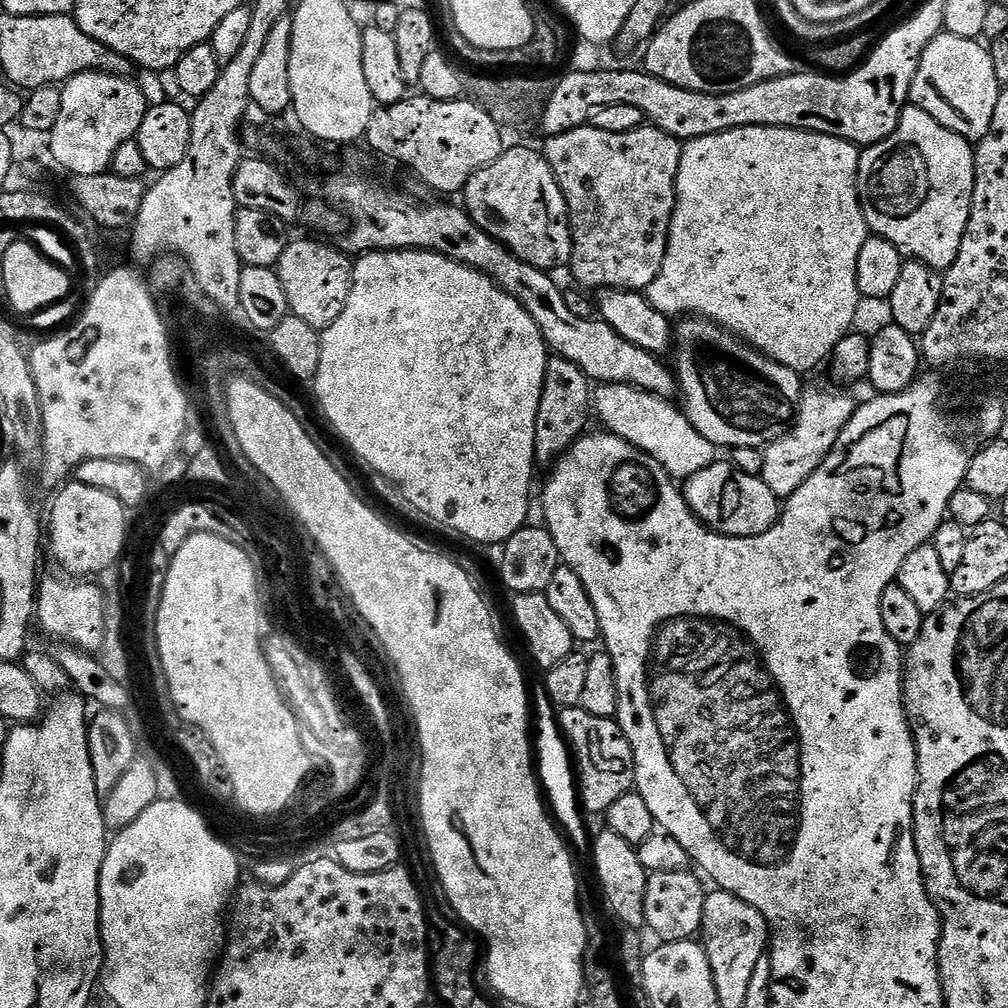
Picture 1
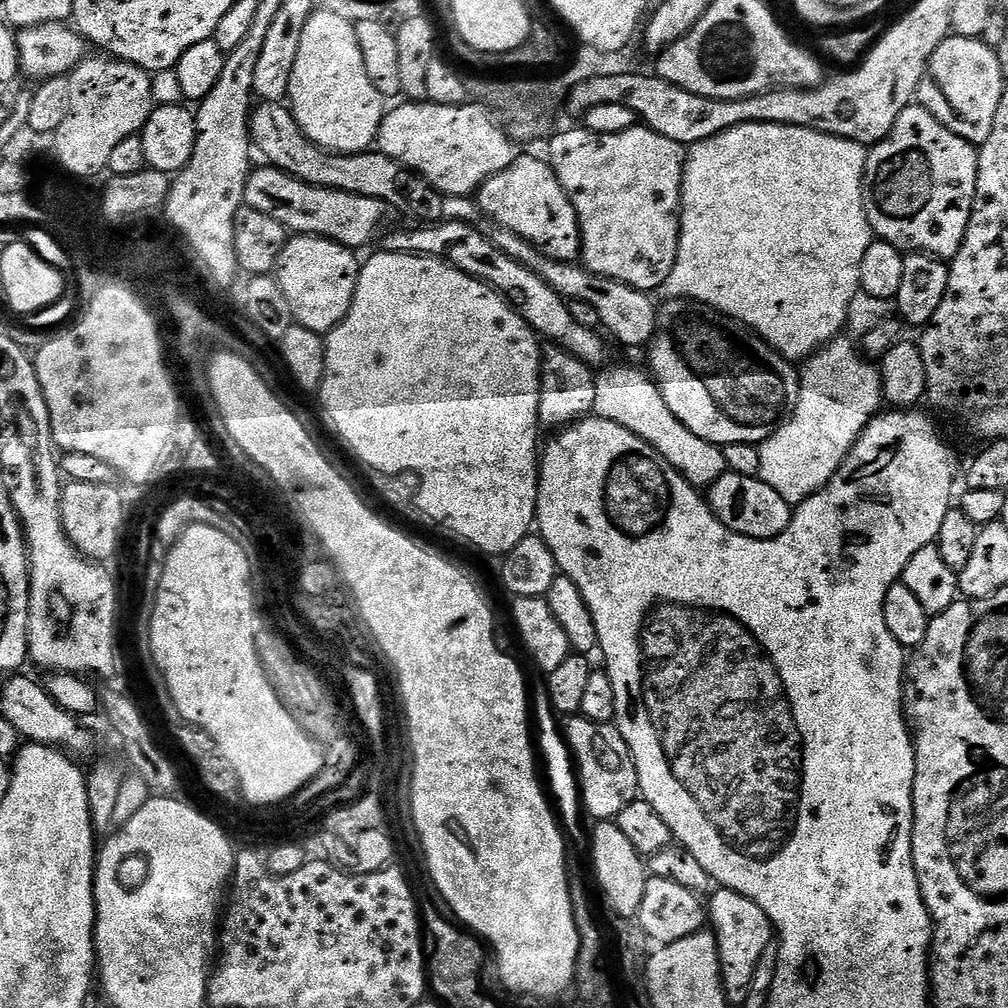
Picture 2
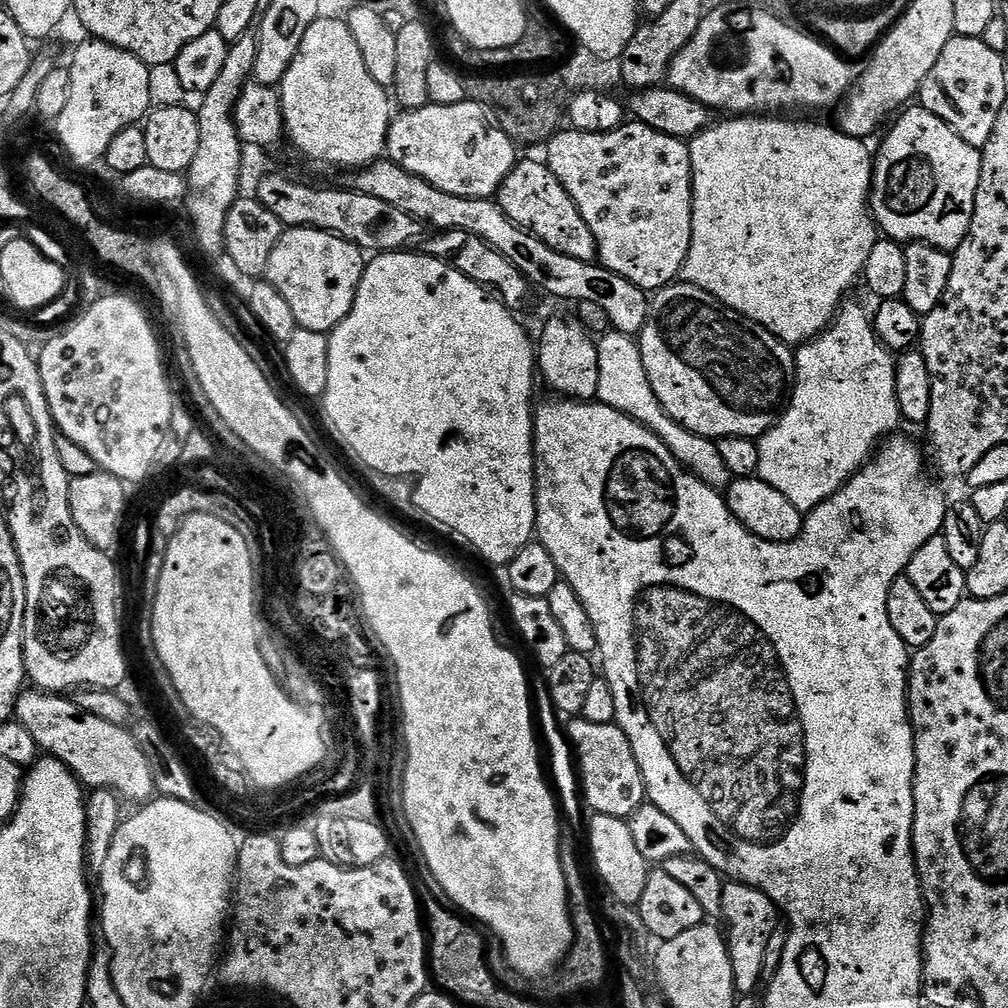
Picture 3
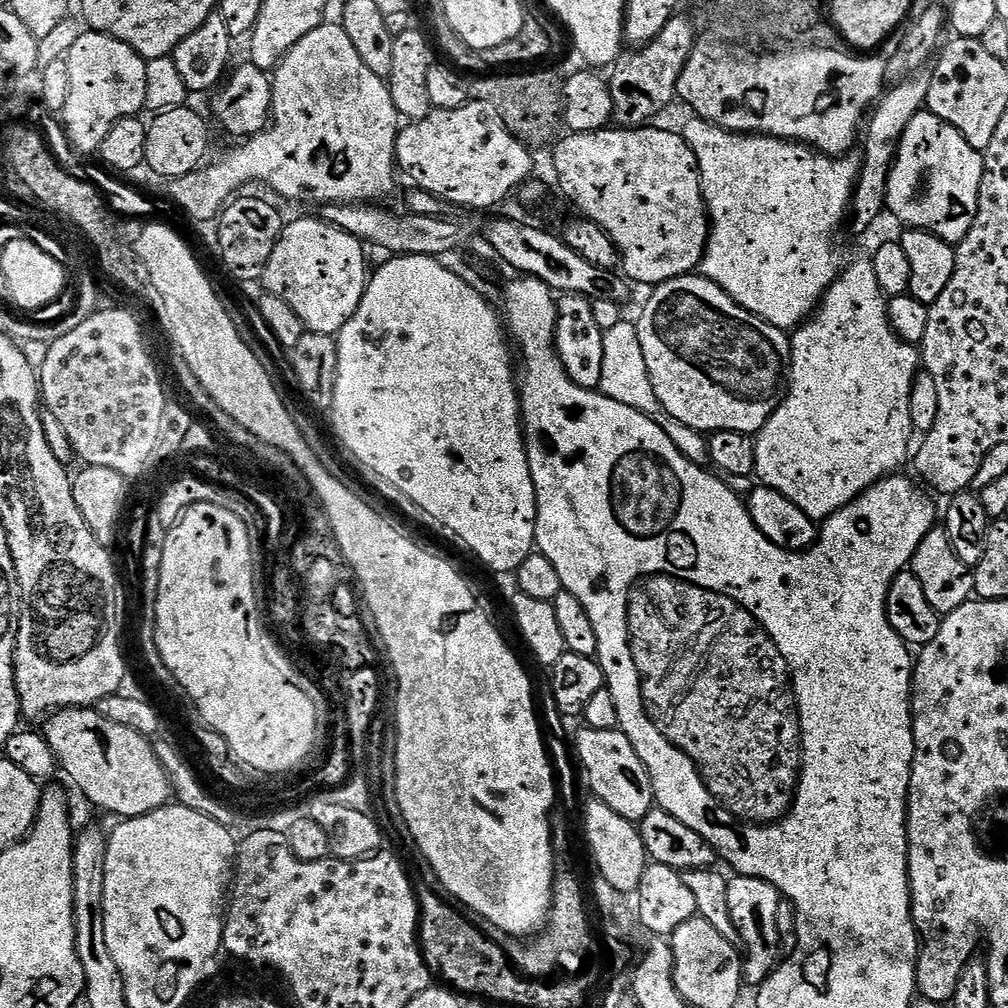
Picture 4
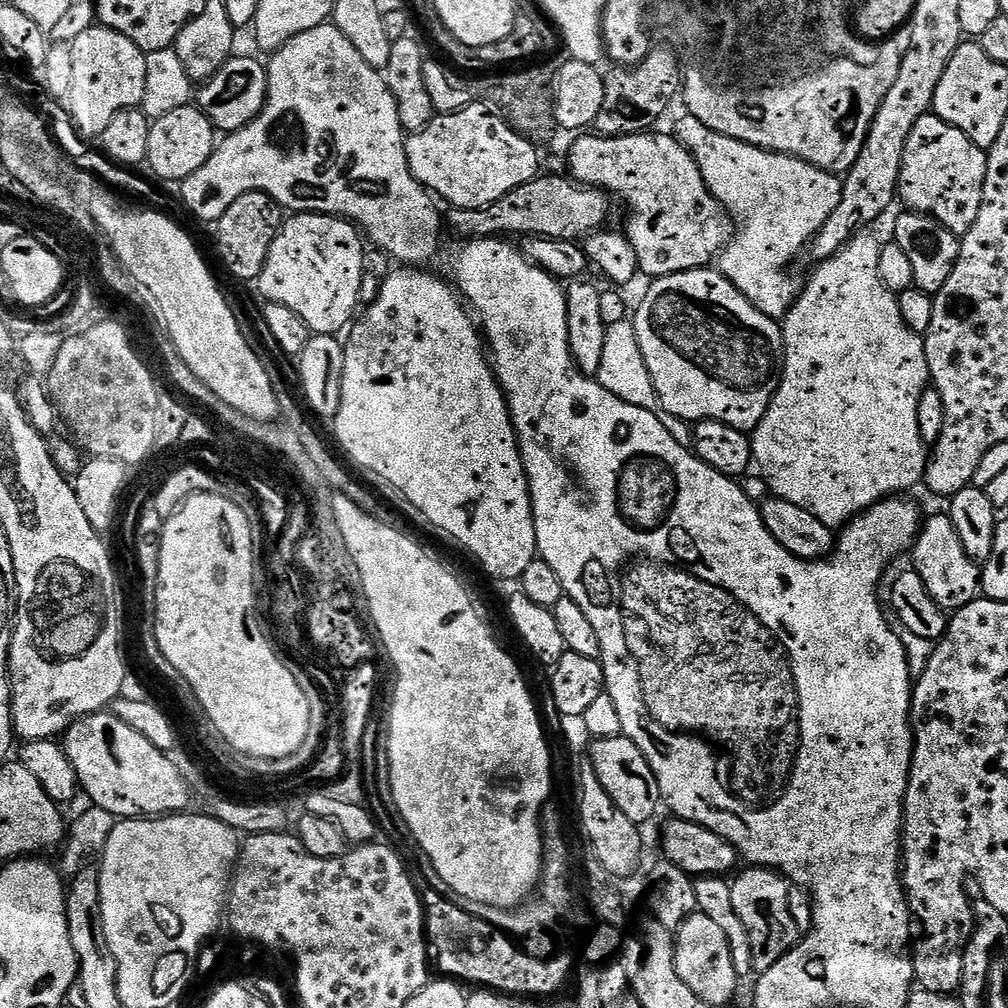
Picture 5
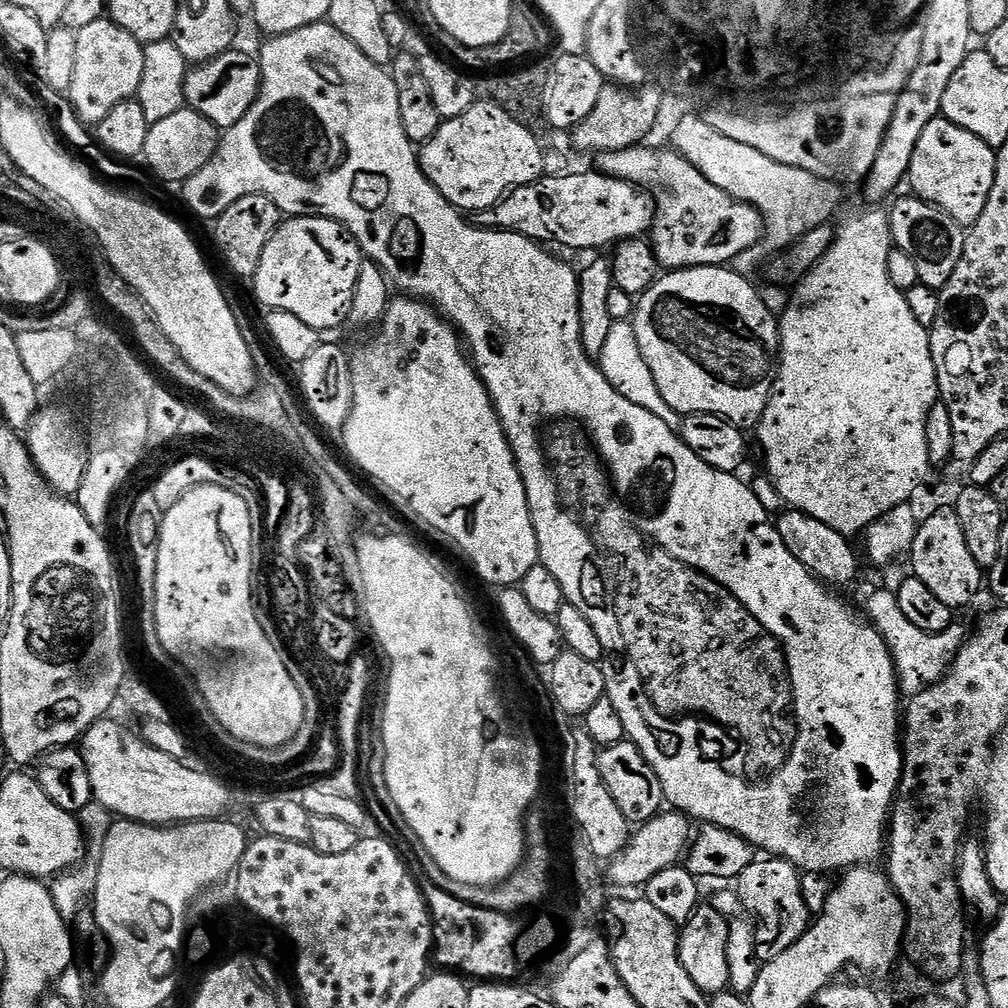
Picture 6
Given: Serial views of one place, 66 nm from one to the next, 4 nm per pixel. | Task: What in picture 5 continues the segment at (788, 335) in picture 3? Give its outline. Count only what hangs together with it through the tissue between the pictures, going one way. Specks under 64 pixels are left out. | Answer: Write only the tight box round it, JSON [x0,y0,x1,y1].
[674,114,844,321]

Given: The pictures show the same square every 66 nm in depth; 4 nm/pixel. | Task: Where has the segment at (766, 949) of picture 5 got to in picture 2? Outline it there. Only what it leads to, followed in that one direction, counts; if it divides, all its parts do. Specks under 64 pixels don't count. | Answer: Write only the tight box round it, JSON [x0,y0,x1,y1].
[706,887,774,1006]

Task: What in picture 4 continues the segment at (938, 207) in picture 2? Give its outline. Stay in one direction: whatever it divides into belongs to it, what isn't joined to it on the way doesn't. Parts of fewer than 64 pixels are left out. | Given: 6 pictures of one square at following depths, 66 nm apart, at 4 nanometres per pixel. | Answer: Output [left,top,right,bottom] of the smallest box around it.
[886,110,984,246]

